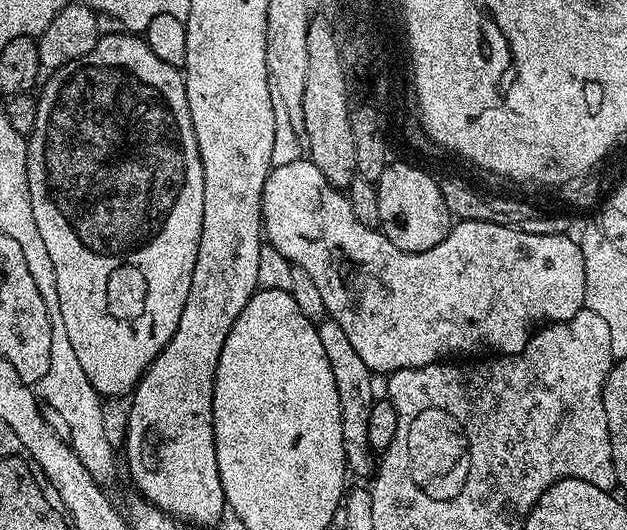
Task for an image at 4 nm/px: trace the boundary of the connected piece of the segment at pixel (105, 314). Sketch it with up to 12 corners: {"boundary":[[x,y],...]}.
{"boundary":[[101,34],[28,188],[70,345],[127,396],[202,237],[181,68]]}

